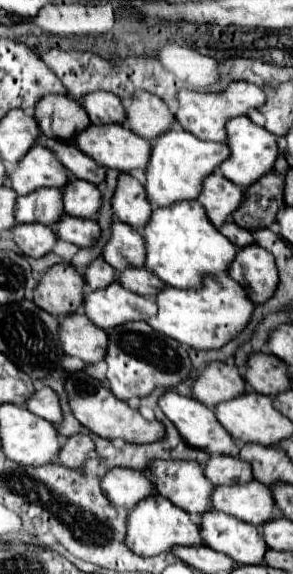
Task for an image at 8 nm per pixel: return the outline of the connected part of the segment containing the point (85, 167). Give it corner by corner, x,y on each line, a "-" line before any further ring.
45,140
47,146
51,146
59,160
63,162
63,166
81,180
87,180
91,184
99,184
105,182
105,168
99,166
93,158
89,158
87,154
83,154
75,144
67,144
67,142
55,142
55,140

